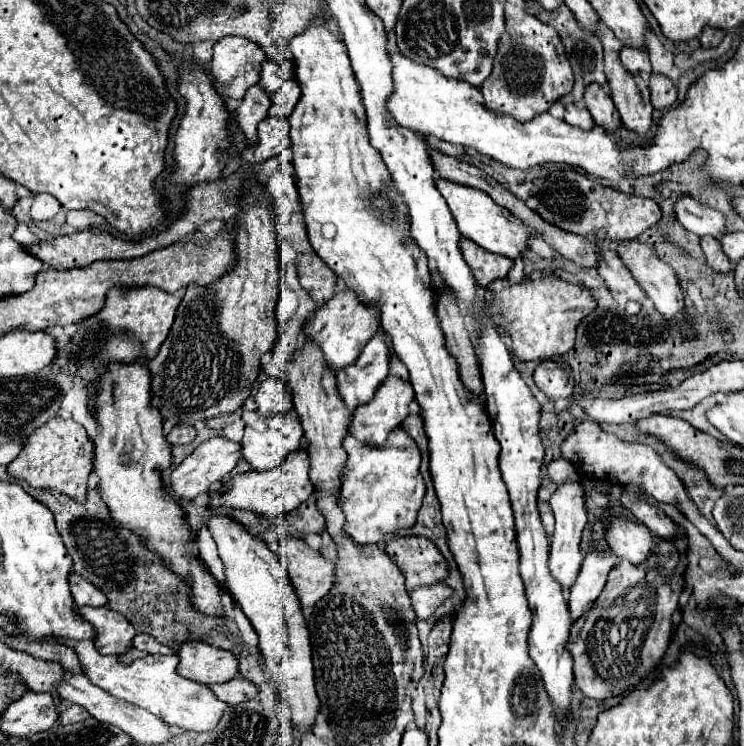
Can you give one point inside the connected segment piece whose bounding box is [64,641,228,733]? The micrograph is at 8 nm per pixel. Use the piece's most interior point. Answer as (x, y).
(152, 683)

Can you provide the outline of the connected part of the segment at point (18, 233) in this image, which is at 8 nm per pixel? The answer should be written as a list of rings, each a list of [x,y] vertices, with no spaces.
[[[22,223],[18,224],[13,234],[13,238],[24,246],[37,244],[37,240],[33,239],[33,233],[31,233],[29,228]]]

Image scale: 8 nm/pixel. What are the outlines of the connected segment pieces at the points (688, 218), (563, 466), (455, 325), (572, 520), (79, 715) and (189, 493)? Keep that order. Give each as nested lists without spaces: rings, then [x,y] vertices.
[[[682,197],[676,203],[676,215],[680,223],[698,237],[710,235],[714,239],[720,239],[726,233],[726,215],[722,211],[704,207],[690,197]]]
[[[559,458],[551,461],[546,465],[547,475],[550,476],[550,479],[556,484],[561,485],[565,480],[581,481],[580,474],[577,467],[566,461],[563,458]]]
[[[438,291],[438,299],[436,299],[436,311],[442,323],[442,331],[446,337],[446,345],[448,351],[456,357],[458,367],[460,367],[460,377],[464,381],[464,385],[474,391],[476,395],[484,393],[484,385],[480,381],[480,369],[476,363],[476,351],[468,333],[468,325],[466,319],[462,315],[462,311],[458,309],[454,297],[446,291]]]
[[[564,483],[562,487],[556,489],[556,493],[550,499],[554,517],[556,517],[556,529],[552,535],[552,543],[550,543],[550,557],[548,557],[548,567],[552,577],[560,583],[562,591],[572,589],[572,585],[576,583],[576,577],[580,573],[580,565],[584,561],[584,557],[580,555],[580,537],[582,537],[582,529],[586,525],[586,511],[584,511],[584,499],[582,499],[582,487],[580,483]]]
[[[70,705],[70,709],[64,709],[60,711],[58,715],[58,723],[60,725],[68,725],[68,723],[80,723],[80,721],[86,721],[90,713],[84,709],[84,707],[78,707],[78,705]]]
[[[214,437],[214,439],[208,439],[204,441],[200,447],[194,449],[192,455],[188,455],[172,473],[170,473],[170,493],[176,497],[176,499],[182,499],[182,501],[192,501],[196,499],[198,495],[202,493],[208,493],[210,485],[216,483],[216,481],[222,481],[238,463],[240,455],[238,455],[238,445],[228,441],[226,437]]]

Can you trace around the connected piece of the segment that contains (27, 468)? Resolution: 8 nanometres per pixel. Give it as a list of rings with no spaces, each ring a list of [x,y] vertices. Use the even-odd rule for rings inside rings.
[[[54,417],[46,425],[30,435],[28,443],[20,451],[20,455],[8,465],[8,475],[20,481],[26,481],[36,489],[52,489],[56,493],[68,495],[76,503],[84,503],[88,495],[88,475],[92,471],[92,443],[82,425],[72,419]]]

